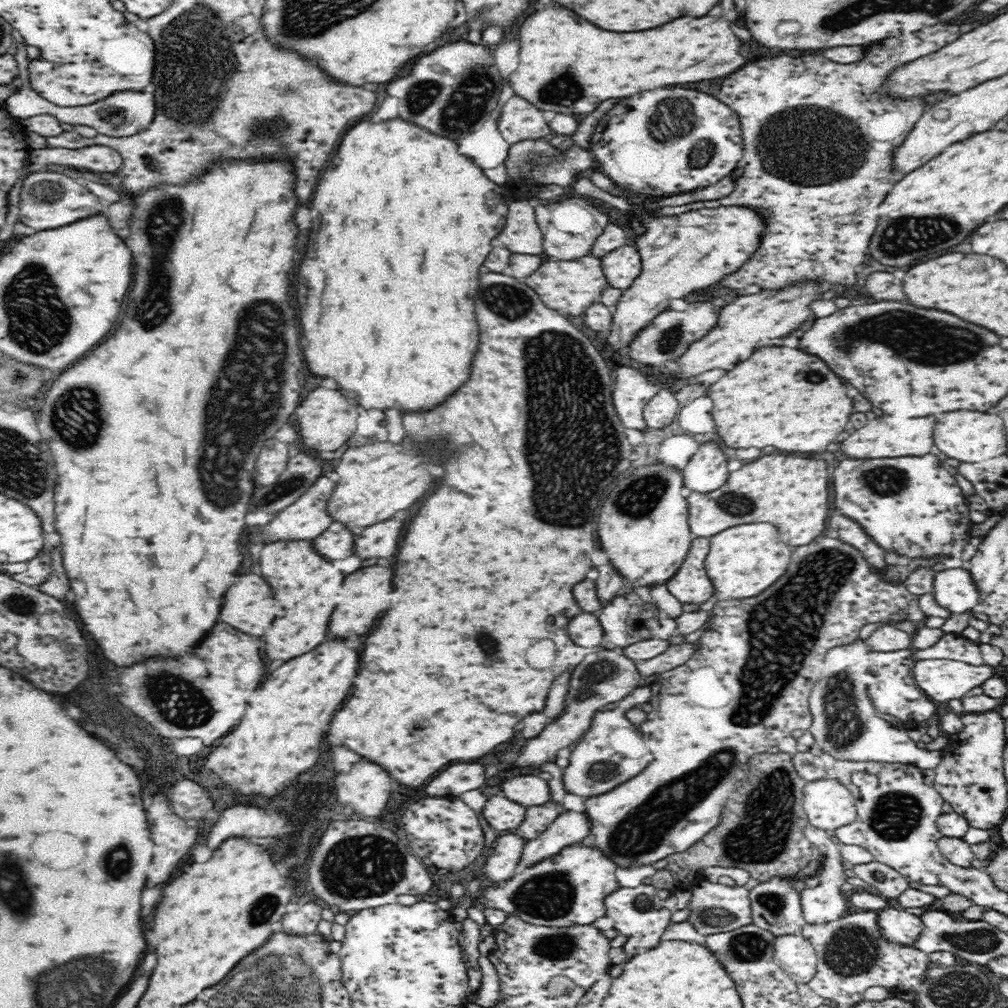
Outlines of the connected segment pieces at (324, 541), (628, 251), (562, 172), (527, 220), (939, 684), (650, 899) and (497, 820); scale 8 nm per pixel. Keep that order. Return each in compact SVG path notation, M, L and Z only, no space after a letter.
M334 521L324 534L314 538L316 551L322 553L326 559L342 560L354 554L354 536L356 530L350 529L348 525Z
M622 245L601 259L601 269L609 287L627 289L640 274L640 254L634 245Z
M528 139L517 142L510 146L509 156L505 161L507 174L510 177L520 179L536 179L538 183L558 184L563 188L572 182L573 176L582 171L586 172L590 167L596 166L591 150L572 146L566 155L561 155L546 141L541 139Z
M526 200L509 204L506 225L497 238L511 254L544 253L542 231L535 220L534 208L535 205Z
M926 659L913 664L916 687L924 691L934 703L948 703L962 696L988 678L995 676L997 669L984 664L974 667L956 660Z
M648 883L636 888L620 887L605 899L606 916L614 919L614 926L619 934L632 936L642 932L648 922L652 922L650 912L664 908L657 889Z
M492 796L486 800L482 814L497 833L503 833L512 832L520 826L525 819L524 810L525 808L522 808L520 804L508 800L508 798Z

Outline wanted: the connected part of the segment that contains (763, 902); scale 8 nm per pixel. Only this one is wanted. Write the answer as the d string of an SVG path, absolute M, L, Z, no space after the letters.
M774 875L771 879L750 885L750 902L753 924L770 931L775 937L798 935L805 925L800 890L792 885L792 878Z

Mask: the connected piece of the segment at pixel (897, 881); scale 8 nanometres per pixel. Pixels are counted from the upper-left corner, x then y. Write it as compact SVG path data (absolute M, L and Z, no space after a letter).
M872 861L865 864L856 864L851 868L855 876L872 886L880 896L888 899L897 899L905 890L908 890L909 880L887 864Z

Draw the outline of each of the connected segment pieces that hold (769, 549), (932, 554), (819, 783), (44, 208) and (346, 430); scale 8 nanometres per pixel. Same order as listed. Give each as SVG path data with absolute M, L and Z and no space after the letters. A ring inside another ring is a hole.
M768 522L739 524L711 536L711 547L703 567L719 600L756 596L786 572L792 550L780 542L778 536L778 530Z
M935 454L900 456L872 460L844 460L832 480L836 510L854 520L864 534L884 552L896 554L902 561L912 558L958 558L970 542L972 527L970 507L954 476L940 465Z
M824 777L803 786L803 808L811 825L822 830L836 830L838 827L854 822L856 816L855 798L840 780Z
M46 171L46 178L58 180L64 186L64 194L56 202L38 202L38 200L34 200L34 202L19 202L20 222L24 222L26 226L30 226L34 230L60 228L60 226L66 226L66 224L72 224L76 220L86 218L86 216L94 216L94 214L98 214L103 210L102 200L88 188L79 184L76 179L55 171Z
M316 388L303 402L304 404L299 404L294 419L299 422L306 448L314 450L312 453L318 454L320 450L338 450L349 438L359 432L357 428L358 406L350 404L346 400L346 396L342 394L342 390ZM300 406L304 406L304 408L300 408Z

